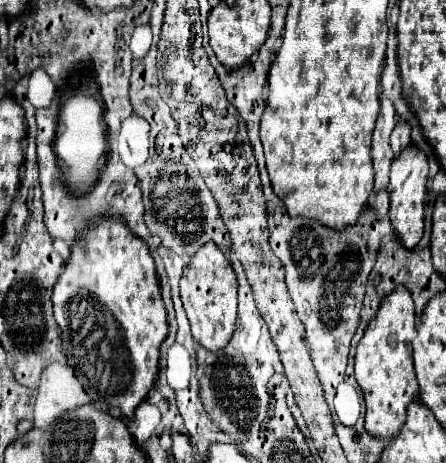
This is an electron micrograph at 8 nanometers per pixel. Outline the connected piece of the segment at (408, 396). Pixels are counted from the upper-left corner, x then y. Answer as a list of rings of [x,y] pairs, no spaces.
[[[400,284],[384,296],[376,316],[370,320],[356,346],[354,376],[366,402],[366,430],[372,436],[392,438],[404,424],[406,406],[418,398],[418,382],[412,364],[412,338],[416,336],[416,312],[412,296]]]

